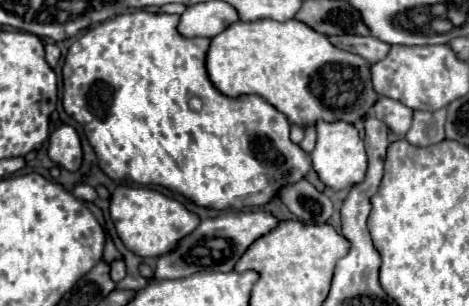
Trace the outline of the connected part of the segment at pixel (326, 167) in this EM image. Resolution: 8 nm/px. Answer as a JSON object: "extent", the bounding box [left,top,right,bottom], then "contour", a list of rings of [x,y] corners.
{"extent":[310,122,366,190],"contour":[[[318,122],[316,124],[316,148],[310,154],[312,160],[312,168],[316,170],[320,182],[332,190],[344,190],[344,188],[352,188],[354,184],[364,180],[366,174],[366,150],[364,150],[364,142],[358,136],[356,126],[348,124],[348,122]]]}

